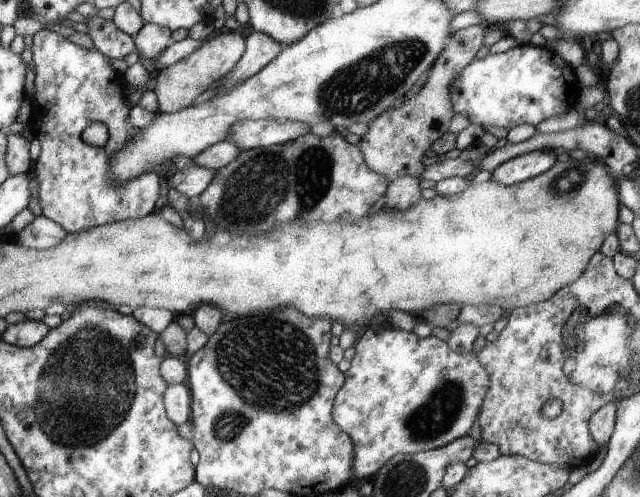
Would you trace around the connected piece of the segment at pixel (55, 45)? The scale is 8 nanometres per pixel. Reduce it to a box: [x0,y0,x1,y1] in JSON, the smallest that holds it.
[28,29,165,234]

